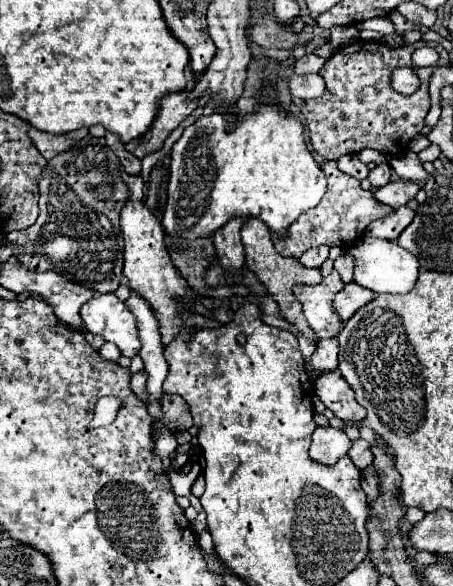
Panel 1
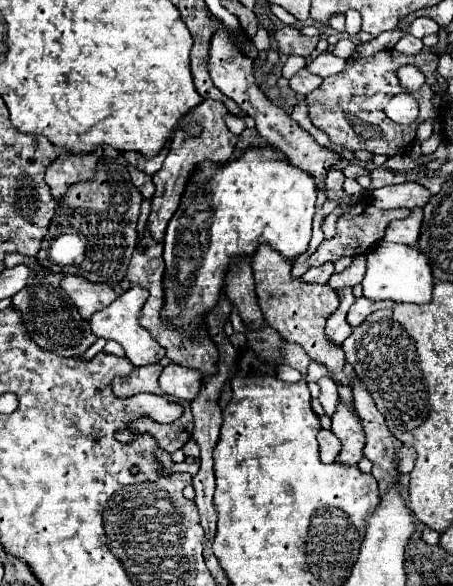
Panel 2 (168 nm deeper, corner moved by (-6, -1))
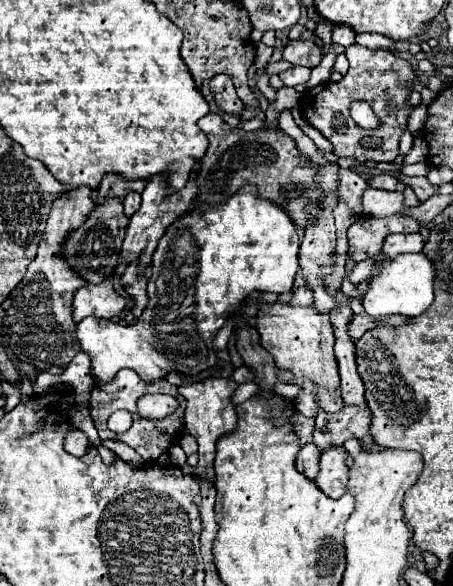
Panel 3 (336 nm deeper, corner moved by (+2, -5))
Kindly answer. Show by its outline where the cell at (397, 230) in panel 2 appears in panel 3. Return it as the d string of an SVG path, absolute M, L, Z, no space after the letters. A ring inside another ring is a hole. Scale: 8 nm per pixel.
M395 233L385 239L383 253L389 259L393 259L403 253L421 253L423 245L425 245L425 241L423 241L421 233Z

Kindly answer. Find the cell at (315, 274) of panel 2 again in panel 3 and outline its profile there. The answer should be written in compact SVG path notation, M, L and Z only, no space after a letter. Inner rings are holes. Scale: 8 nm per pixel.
M299 287L293 291L293 299L289 301L289 305L313 305L313 291L309 287Z

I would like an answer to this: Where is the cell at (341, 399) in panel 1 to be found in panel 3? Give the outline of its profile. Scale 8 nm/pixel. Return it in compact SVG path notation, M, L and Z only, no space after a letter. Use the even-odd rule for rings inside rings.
M331 447L321 455L321 467L315 485L331 499L339 499L345 493L347 473L349 473L345 457L347 451L343 447Z

